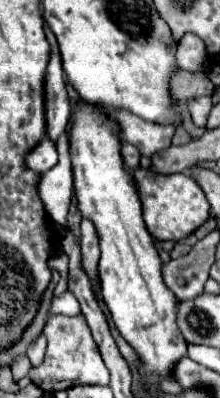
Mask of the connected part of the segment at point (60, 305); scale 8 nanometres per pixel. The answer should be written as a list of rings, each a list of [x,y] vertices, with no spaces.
[[[66,290],[62,296],[54,298],[52,304],[50,304],[50,310],[48,310],[48,318],[50,316],[56,316],[56,314],[68,314],[68,316],[80,316],[82,310],[80,310],[80,304],[78,300]]]

